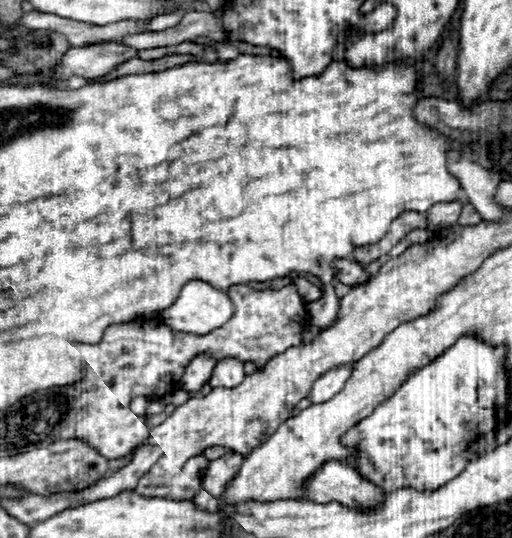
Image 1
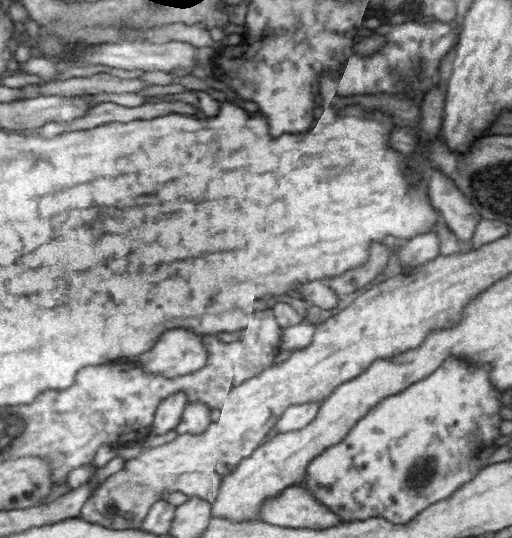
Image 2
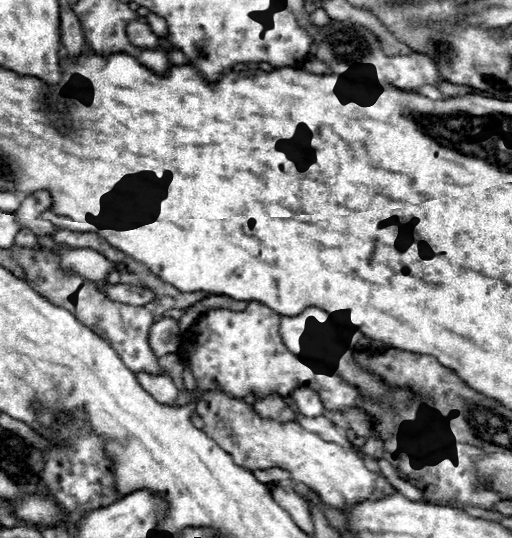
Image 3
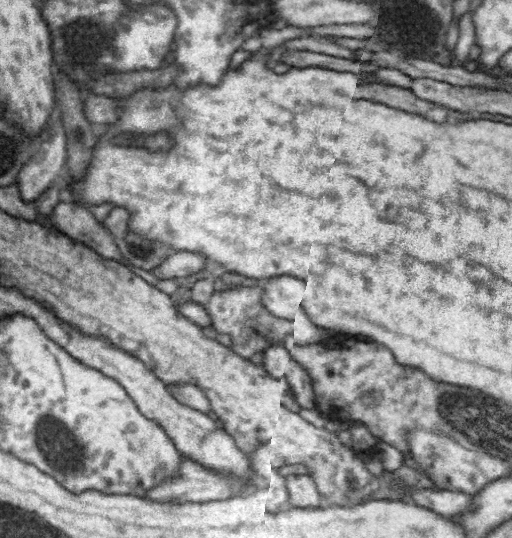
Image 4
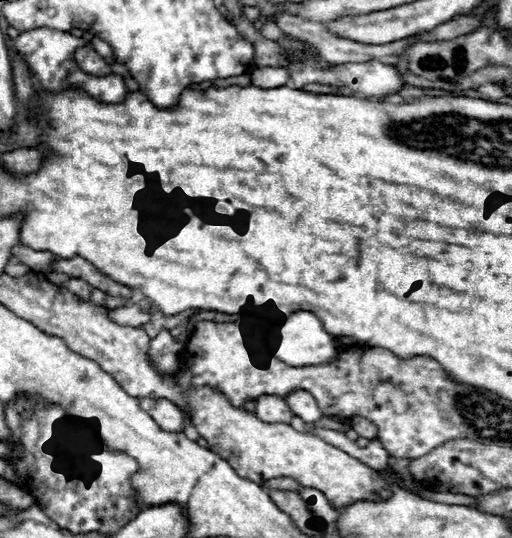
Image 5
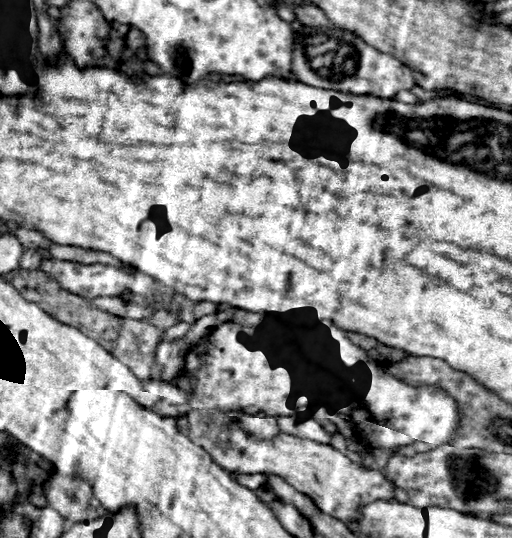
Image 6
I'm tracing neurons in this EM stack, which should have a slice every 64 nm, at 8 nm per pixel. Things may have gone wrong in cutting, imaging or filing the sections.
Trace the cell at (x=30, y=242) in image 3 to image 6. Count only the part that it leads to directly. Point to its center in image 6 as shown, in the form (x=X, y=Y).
(x=30, y=259)

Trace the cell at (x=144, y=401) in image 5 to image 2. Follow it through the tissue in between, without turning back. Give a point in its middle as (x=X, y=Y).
(x=298, y=416)

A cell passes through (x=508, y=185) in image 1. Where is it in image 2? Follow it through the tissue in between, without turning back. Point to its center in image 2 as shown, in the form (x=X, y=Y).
(x=487, y=231)

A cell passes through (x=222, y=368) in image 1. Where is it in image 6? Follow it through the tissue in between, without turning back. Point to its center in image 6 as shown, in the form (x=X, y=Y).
(x=262, y=424)

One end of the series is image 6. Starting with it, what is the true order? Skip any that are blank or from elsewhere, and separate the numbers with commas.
6, 3, 5, 1, 2, 4

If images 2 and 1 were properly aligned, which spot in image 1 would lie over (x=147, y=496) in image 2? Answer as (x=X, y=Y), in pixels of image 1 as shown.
(x=183, y=449)

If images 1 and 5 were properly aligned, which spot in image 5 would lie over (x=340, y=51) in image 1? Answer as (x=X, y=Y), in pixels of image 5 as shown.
(x=136, y=91)

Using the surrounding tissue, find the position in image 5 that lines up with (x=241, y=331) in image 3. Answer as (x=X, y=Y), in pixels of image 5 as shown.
(x=233, y=343)

